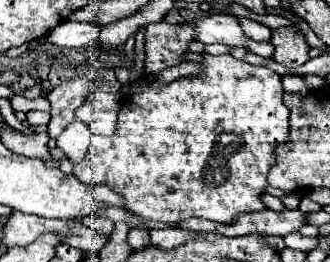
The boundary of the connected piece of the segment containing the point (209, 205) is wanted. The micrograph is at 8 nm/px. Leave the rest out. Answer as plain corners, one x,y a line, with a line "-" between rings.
203,53
199,63
203,65
199,75
181,77
131,95
119,111
115,133
111,137
93,135
85,159
75,165
75,175
87,185
111,187
125,195
125,203
137,215
161,223
189,217
233,223
243,213
263,211
261,197
269,187
269,169
277,163
277,147
289,139
289,109
283,103
281,77
267,67
249,65
229,53

